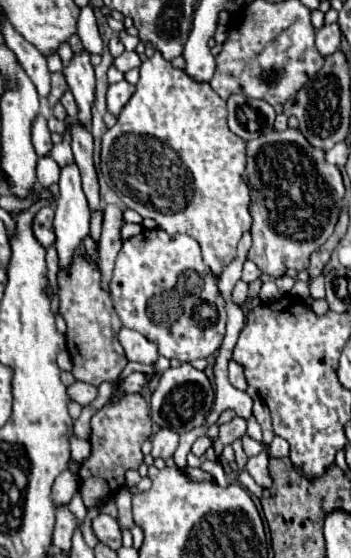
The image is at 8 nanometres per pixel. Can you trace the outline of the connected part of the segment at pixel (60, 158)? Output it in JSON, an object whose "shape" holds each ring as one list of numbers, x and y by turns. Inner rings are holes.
{"shape":[[68,123,66,131,64,131,64,135,62,135,62,141,60,141,58,145,54,145,50,157,52,157,58,165,72,163,72,149,70,149,70,145,72,145,72,133,70,133,70,123]]}

